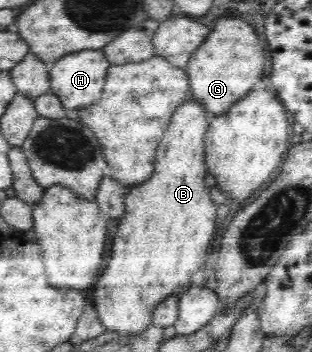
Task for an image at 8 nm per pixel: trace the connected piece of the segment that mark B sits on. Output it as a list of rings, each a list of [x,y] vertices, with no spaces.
[[[190,96],[171,118],[157,150],[153,176],[125,194],[125,216],[115,232],[107,268],[93,288],[92,305],[106,331],[139,336],[152,326],[157,304],[175,295],[177,288],[191,286],[193,274],[204,266],[218,209],[209,197],[205,159],[207,122],[213,119]]]

